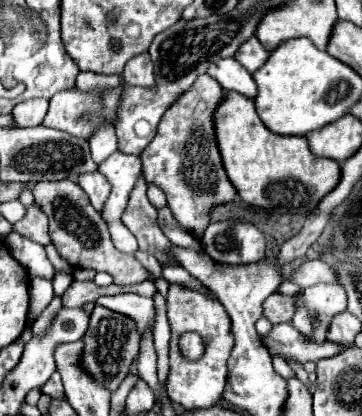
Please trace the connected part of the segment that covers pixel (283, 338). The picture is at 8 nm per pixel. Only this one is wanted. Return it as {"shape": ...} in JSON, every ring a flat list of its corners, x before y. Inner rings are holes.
{"shape":[[292,324,272,326,272,330,268,334,260,336,260,342,268,348,268,352,272,356,280,356,286,362,294,360,302,366,306,362,318,362,322,358,330,358,344,350,344,346,334,344,334,342,324,342,324,344,310,342,300,332,296,332,296,328,292,328]]}

